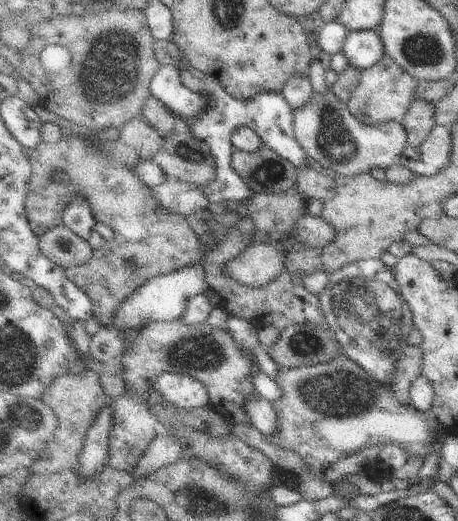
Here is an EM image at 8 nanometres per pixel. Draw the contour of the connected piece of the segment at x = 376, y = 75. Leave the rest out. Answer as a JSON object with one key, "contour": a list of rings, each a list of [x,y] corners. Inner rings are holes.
{"contour":[[[386,54],[383,61],[362,72],[359,87],[349,103],[350,109],[361,123],[371,127],[385,125],[389,122],[403,123],[406,113],[410,111],[411,104],[416,99],[420,83],[421,81],[407,73],[403,66],[395,61],[395,58]]]}

